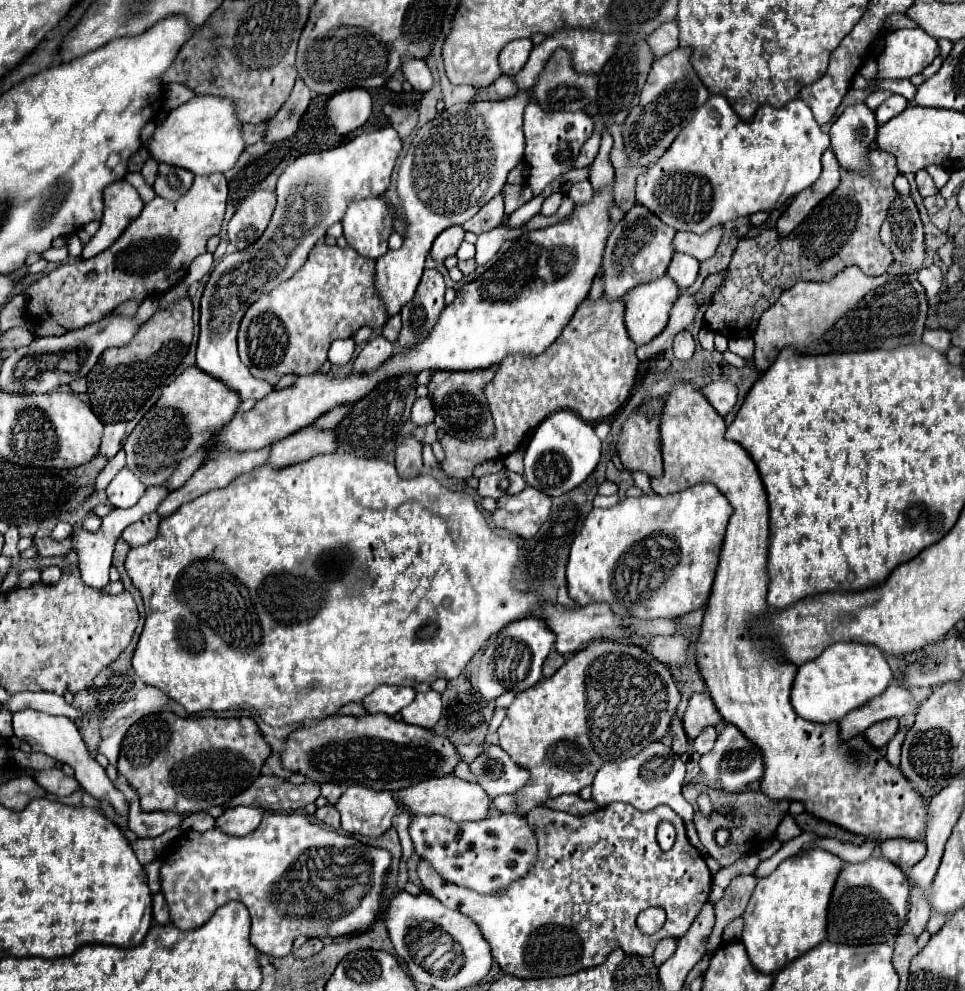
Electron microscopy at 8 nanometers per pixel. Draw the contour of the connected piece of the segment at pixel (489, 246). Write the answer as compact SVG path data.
M500 225L500 227L496 227L496 229L488 231L488 233L478 235L478 241L476 241L476 263L478 265L488 263L498 253L498 249L502 247L502 243L508 241L508 239L520 237L522 231L524 231L524 227L526 225L516 227L516 229L508 229L504 225Z

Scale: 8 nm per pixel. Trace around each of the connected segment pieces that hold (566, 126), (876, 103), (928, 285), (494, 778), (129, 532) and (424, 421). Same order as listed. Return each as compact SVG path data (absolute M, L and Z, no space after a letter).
M534 101L526 107L524 113L524 135L526 135L526 153L524 159L530 165L528 185L534 195L540 195L558 175L574 169L574 159L584 145L584 141L592 135L594 121L584 111L546 111Z
M874 91L874 93L870 93L870 97L866 99L866 105L868 105L872 111L876 111L876 109L882 105L882 101L888 99L890 95L892 95L890 91Z
M928 265L924 267L920 273L918 273L918 281L924 285L926 289L926 295L932 297L940 291L940 285L944 281L944 275L942 275L942 269L938 265Z
M486 743L486 751L470 763L470 769L490 797L516 793L530 779L530 773L516 765L502 747L490 743Z
M156 513L152 515L144 515L140 521L136 521L134 525L126 527L122 533L122 539L130 545L130 547L138 547L144 545L148 541L152 541L158 535L158 523L160 517Z
M424 397L424 399L416 399L414 407L412 407L412 423L416 425L428 425L432 423L436 417L436 411L434 411L434 403L432 403L432 397Z

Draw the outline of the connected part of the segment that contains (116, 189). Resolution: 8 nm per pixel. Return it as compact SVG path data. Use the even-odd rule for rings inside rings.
M116 181L104 189L104 217L96 235L82 247L82 257L90 259L108 249L122 231L136 219L142 211L144 203L138 191L126 181Z

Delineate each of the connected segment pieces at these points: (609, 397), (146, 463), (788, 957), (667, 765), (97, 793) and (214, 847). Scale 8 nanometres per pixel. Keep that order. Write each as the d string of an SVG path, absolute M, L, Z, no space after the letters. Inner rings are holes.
M598 299L596 303L584 301L562 335L540 355L510 355L506 357L494 379L484 387L484 397L494 417L494 433L472 441L452 439L442 441L446 459L442 469L456 479L472 475L474 467L488 461L506 457L516 451L526 431L536 429L540 421L556 411L574 411L586 423L596 423L616 413L628 399L638 373L636 345L630 341L624 327L624 303Z
M196 365L188 367L176 381L162 389L156 405L124 439L122 449L126 451L126 467L134 471L146 487L162 485L172 475L178 461L206 445L206 441L234 417L238 403L240 399L228 391L222 381L200 371Z
M810 849L804 855L790 857L782 861L774 873L770 873L764 879L758 879L758 885L750 897L750 903L744 913L744 931L742 941L748 949L748 957L756 969L764 973L776 973L790 961L802 957L806 951L816 947L826 939L826 923L828 923L828 903L832 897L832 889L836 883L836 877L842 869L844 861L824 849Z
M656 743L644 749L644 753L638 753L636 757L630 757L622 763L602 765L592 783L592 799L598 803L598 807L606 807L614 801L622 801L634 805L640 811L650 811L658 805L668 805L684 821L692 821L692 805L680 793L682 781L684 781L682 759L670 747Z
M22 709L22 711L16 711L14 717L12 717L12 723L14 723L14 735L28 743L34 751L38 753L46 753L50 757L54 757L56 761L60 763L68 763L74 771L76 771L76 779L78 783L82 785L82 789L86 793L90 793L92 797L96 799L106 799L114 805L114 809L120 813L120 815L126 815L126 801L124 801L124 795L112 785L112 781L108 779L106 771L92 759L92 755L88 753L86 749L86 743L80 735L80 731L76 729L76 723L68 717L58 717L58 715L48 715L48 713L42 713L42 711L34 711L34 709Z
M266 811L258 829L244 837L232 837L220 829L184 833L160 867L160 887L168 901L170 919L180 929L202 927L212 917L212 911L228 901L244 903L252 917L252 945L260 953L284 957L292 951L292 943L300 935L336 939L366 931L378 915L382 883L388 867L390 853L386 849L368 847L350 835L322 829L320 825L310 823L306 815Z

